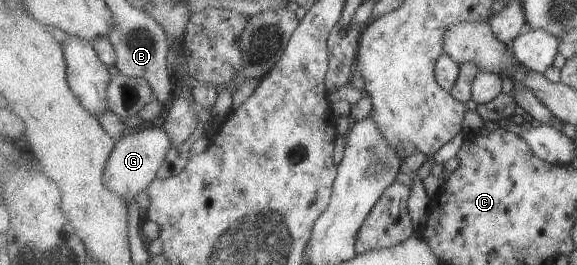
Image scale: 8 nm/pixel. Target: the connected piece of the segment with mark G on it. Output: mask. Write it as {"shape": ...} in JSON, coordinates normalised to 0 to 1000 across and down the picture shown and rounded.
{"shape":[[[251,468],[203,532],[182,630],[180,691],[218,762],[236,751],[239,728],[253,725],[258,698],[270,675],[274,638],[288,608],[288,585],[298,551],[296,517],[288,491]]]}

